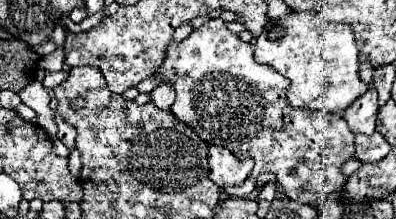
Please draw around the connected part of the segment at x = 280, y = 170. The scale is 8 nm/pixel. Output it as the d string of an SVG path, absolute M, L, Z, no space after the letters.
M222 19L208 21L180 43L172 41L168 45L164 63L156 69L154 77L158 79L158 85L168 83L174 87L176 101L172 103L170 111L176 115L176 119L192 127L192 131L196 131L200 139L208 141L210 145L228 147L228 151L232 151L238 159L250 157L254 161L254 171L246 183L240 187L224 187L226 195L248 197L254 191L256 177L264 171L272 171L278 177L278 183L282 183L284 193L300 203L324 203L332 191L338 191L344 185L346 177L340 167L352 159L354 151L354 133L346 121L340 115L328 115L324 111L300 111L290 107L286 101L288 79L272 71L272 67L258 63L254 59L254 47L230 33Z

